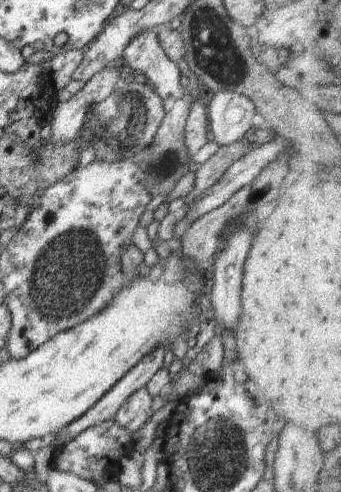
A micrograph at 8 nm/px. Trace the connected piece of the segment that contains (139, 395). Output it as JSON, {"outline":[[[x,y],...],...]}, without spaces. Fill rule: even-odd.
{"outline":[[[140,388],[124,401],[114,419],[123,428],[134,433],[150,421],[150,417],[154,413],[152,411],[152,400],[153,397],[146,391],[146,388]]]}

